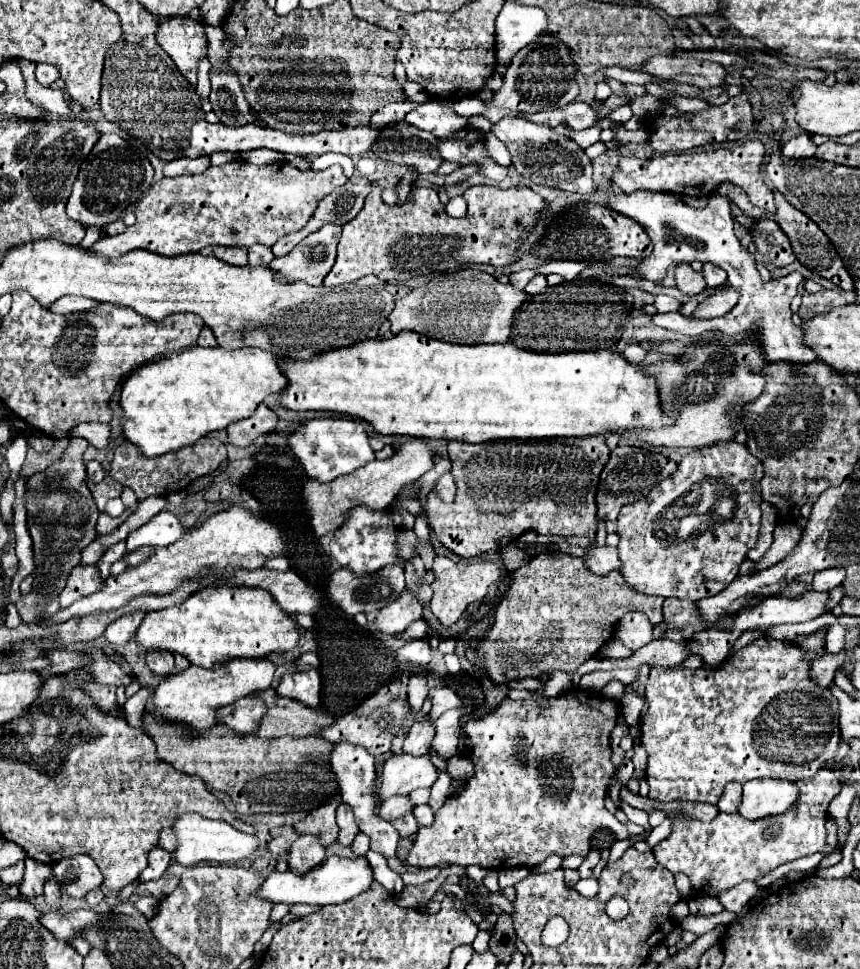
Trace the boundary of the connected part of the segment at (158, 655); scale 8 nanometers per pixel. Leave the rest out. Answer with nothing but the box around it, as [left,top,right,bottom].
[146,652,174,676]

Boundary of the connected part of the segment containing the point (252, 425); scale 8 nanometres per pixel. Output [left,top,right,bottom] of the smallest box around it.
[228,404,278,446]

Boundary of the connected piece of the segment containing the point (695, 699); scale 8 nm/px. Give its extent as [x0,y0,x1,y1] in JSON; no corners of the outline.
[640,638,840,804]

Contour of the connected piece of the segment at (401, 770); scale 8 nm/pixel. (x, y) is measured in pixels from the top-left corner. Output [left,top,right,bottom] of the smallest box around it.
[378,756,436,800]

